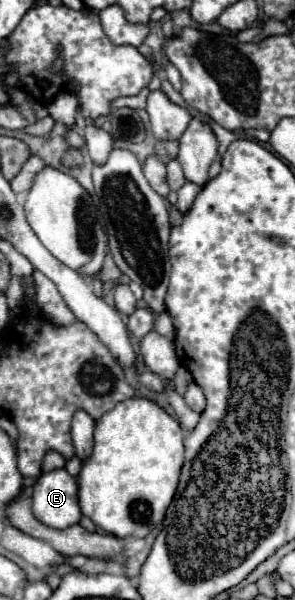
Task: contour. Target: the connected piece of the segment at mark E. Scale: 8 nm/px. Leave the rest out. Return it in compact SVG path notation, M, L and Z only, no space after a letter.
M64 469L42 473L36 479L32 509L38 521L54 529L66 529L80 521L78 483Z

